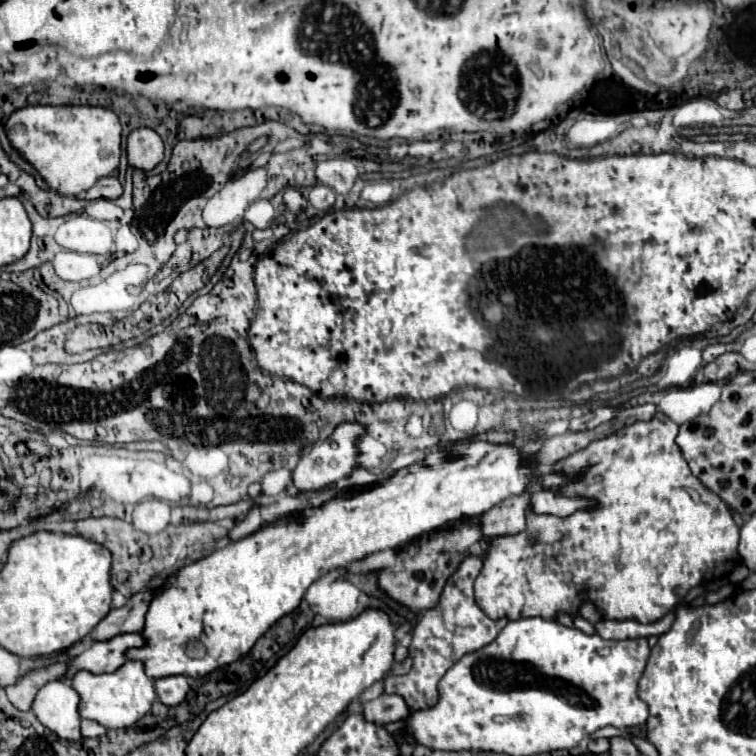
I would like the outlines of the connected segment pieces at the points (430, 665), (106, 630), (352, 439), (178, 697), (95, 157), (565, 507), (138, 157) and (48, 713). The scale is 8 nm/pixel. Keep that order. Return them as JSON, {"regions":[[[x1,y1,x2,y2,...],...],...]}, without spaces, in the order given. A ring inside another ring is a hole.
{"regions":[[[467,556,455,574,449,576,443,594,435,608,427,610,423,618,419,620,417,628,413,630,413,640,409,644,409,654,413,658,413,668,405,676,387,676,385,678,385,692,387,694,403,694,407,706,411,710,431,708,439,700,437,684,445,676,445,672,463,656,469,652,475,652,483,648,485,644,493,642,497,634,507,624,507,618,491,620,485,616,485,612,475,604,473,598,473,582,477,578,477,568,481,568,483,562,477,556],[429,698,429,704,427,704]],[[157,578,149,584,147,592,139,592,135,596,131,596,127,600,127,604,123,608,115,608,111,610,103,622,99,622,93,632,91,638,93,640,111,640,119,634,131,634,131,632,141,632,143,624,145,624,145,612,147,606,153,598,153,590,159,588,163,584,163,578]],[[341,422,335,432,325,438,323,442,317,442,307,454,301,456,297,468,293,470,293,484,301,490,301,492,309,492,309,490,321,490,327,488,329,484,337,484,339,480,347,478,359,462,359,438,367,432,367,428,359,422]],[[165,676,165,678,155,680,155,690,163,704,177,706,187,696,189,684,185,676]],[[25,106,15,110,5,124,7,138,31,162,45,182,59,190,59,194,77,196,81,190,89,190,99,178,109,176,119,166,121,156,121,124,115,112,99,106]],[[535,490,531,494,531,508,537,514,553,514,553,516,569,516,579,508,593,506,595,502,587,498,567,498,557,494,555,490]],[[137,128,127,138,127,158,133,168,153,170,163,160,163,140,151,128]],[[53,680,37,692,31,710,37,720,53,730,59,738,79,740,81,718,77,714,77,706,79,694,73,690,73,686,65,680]]]}

